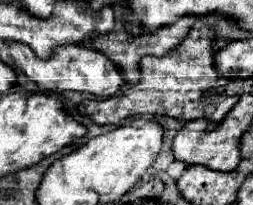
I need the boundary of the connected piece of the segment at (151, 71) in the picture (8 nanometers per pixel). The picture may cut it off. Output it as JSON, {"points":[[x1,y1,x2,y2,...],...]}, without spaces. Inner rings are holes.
{"points":[[188,35,180,45,168,51,162,57,142,57,142,81,124,89,120,95,104,99,104,101,88,101,82,103,80,111,88,113,98,125,104,123,120,123,135,115,170,115,182,119,184,105,192,99,202,99,202,95,216,87,218,79,230,81,232,77,222,77,214,65,214,39,212,37,194,37],[128,101,128,105,124,105]]}

